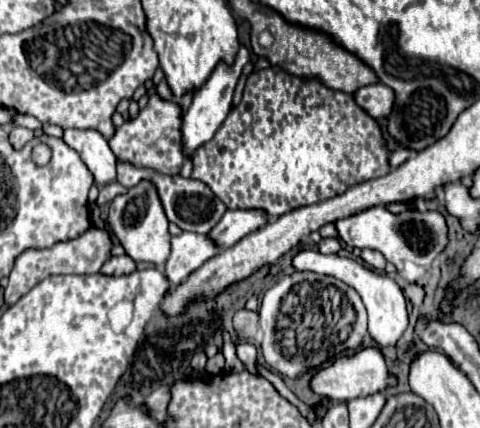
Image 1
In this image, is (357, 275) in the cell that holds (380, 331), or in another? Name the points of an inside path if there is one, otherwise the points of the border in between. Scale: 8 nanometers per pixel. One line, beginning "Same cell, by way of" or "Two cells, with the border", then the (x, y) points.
Same cell, by way of (374, 322)

